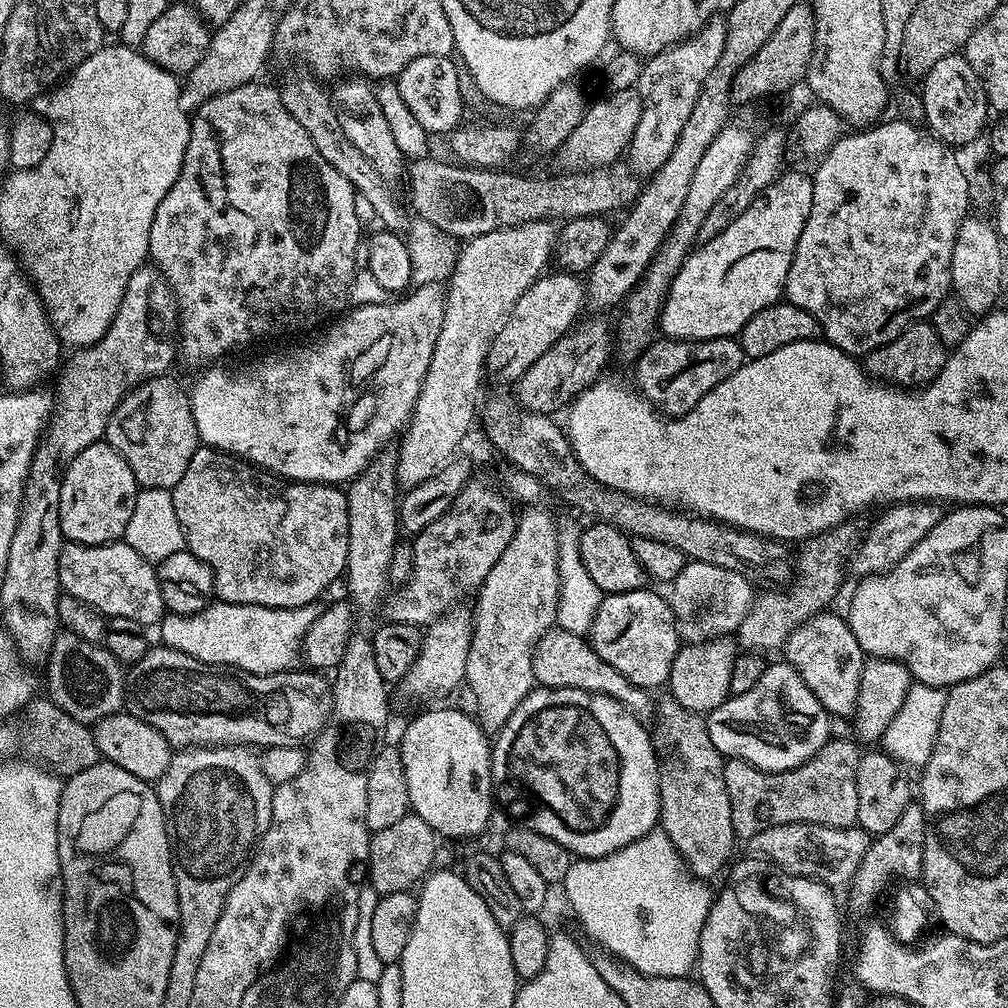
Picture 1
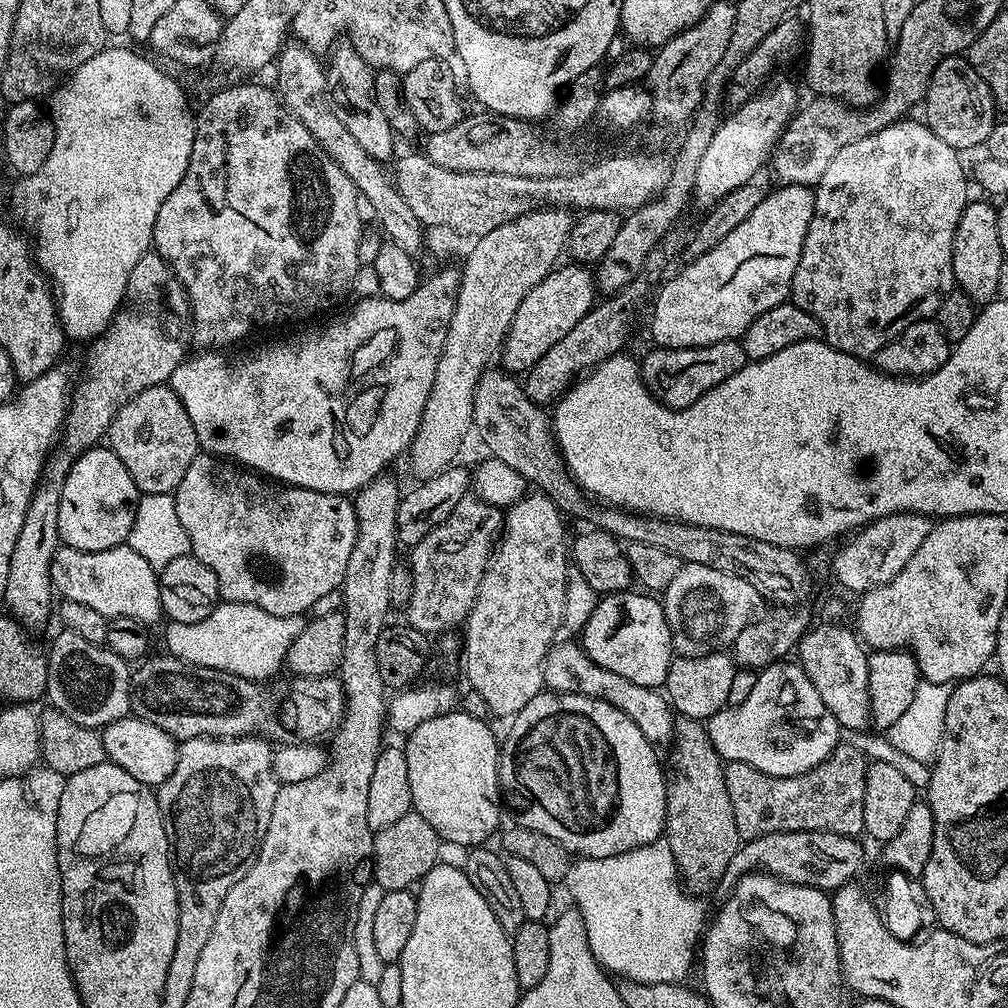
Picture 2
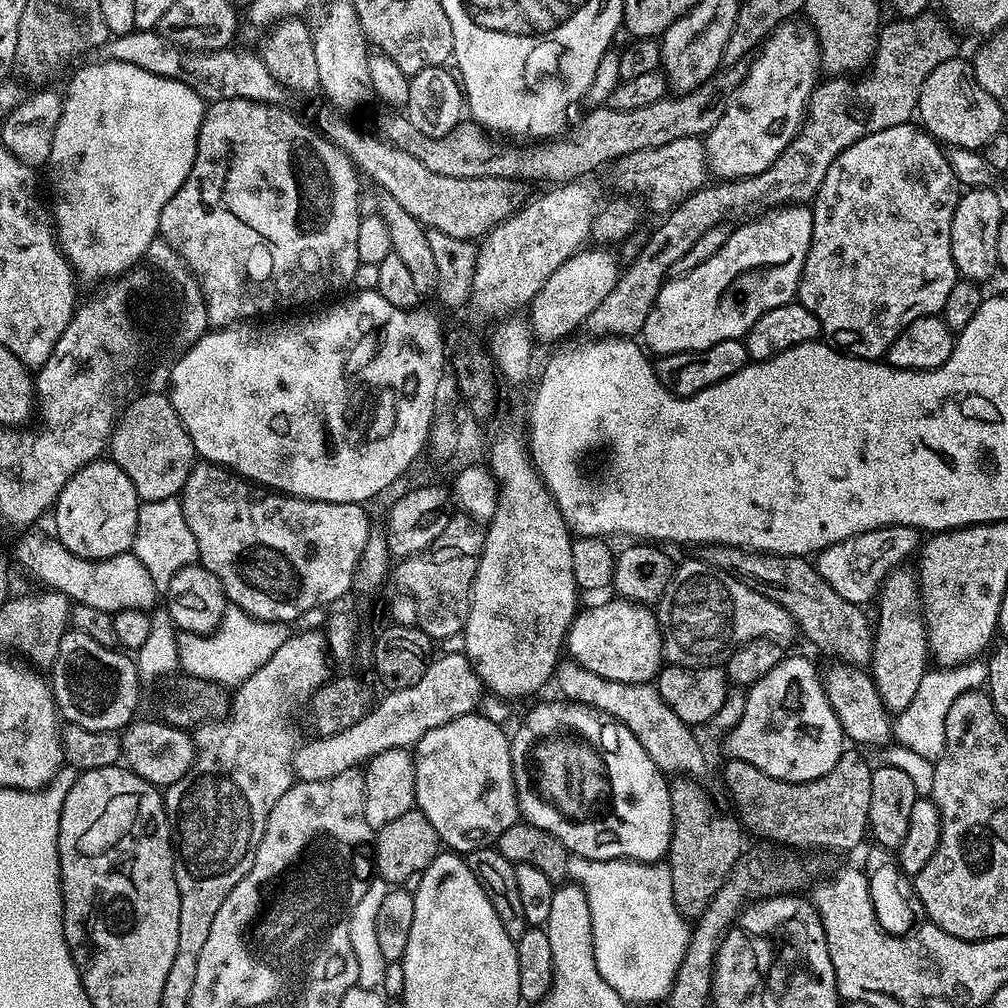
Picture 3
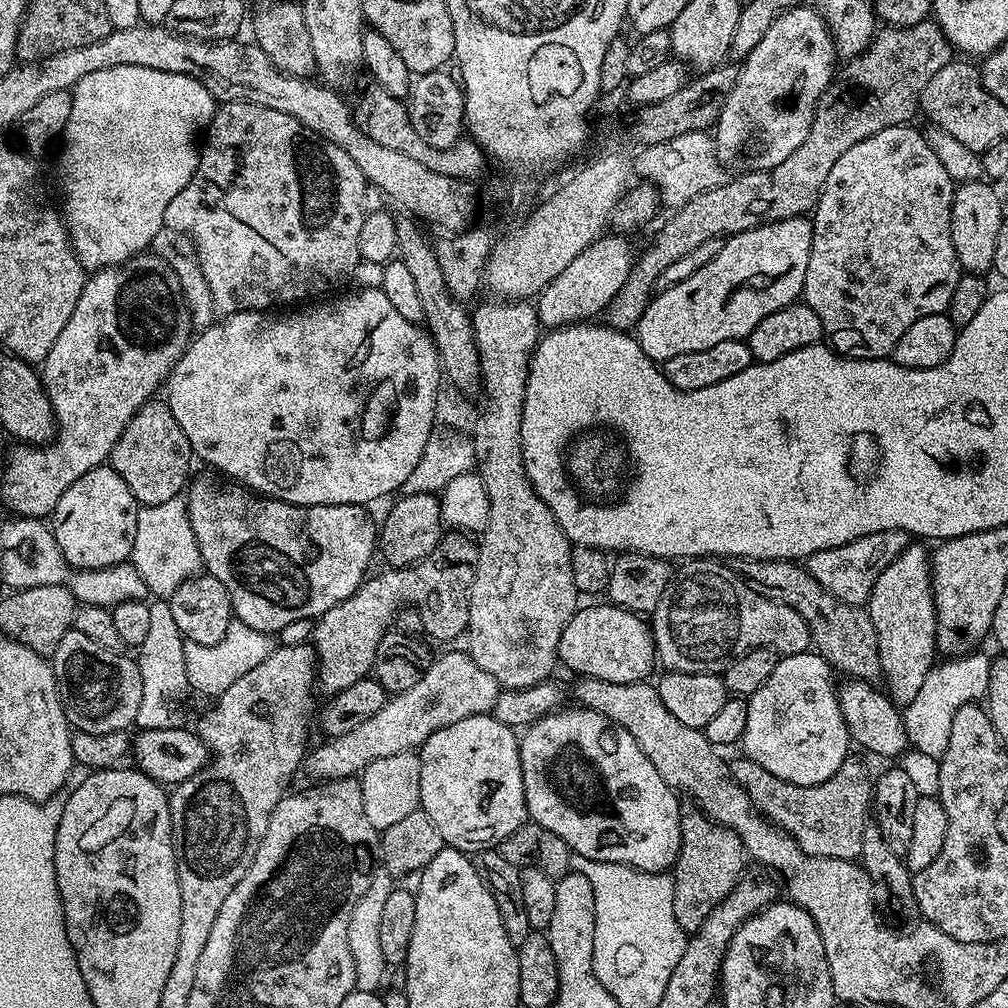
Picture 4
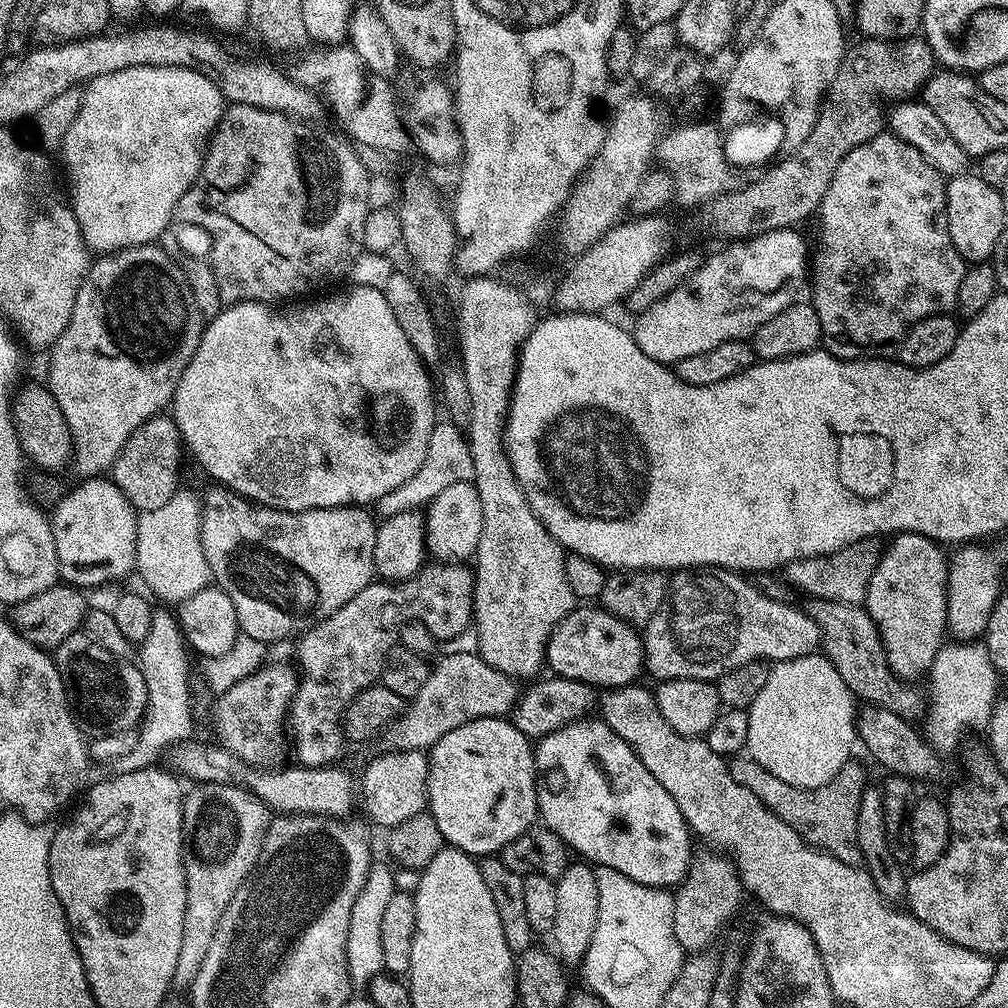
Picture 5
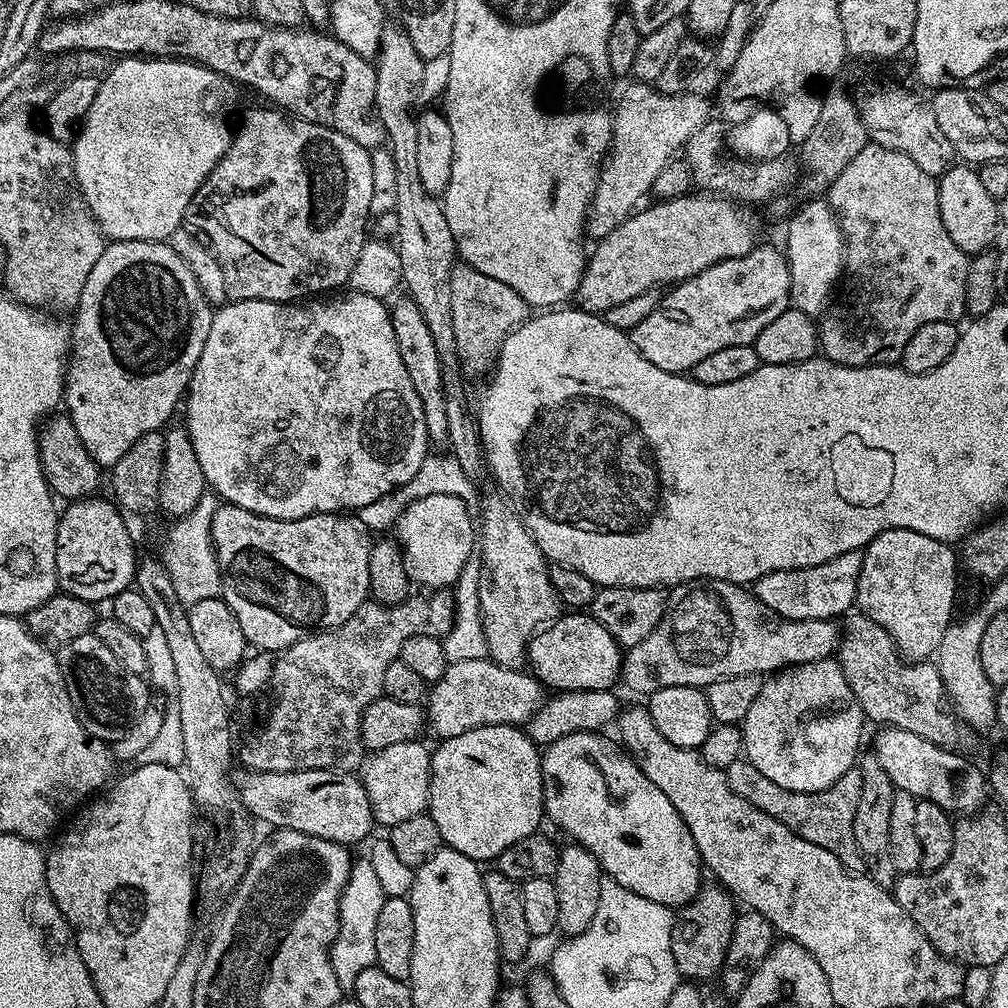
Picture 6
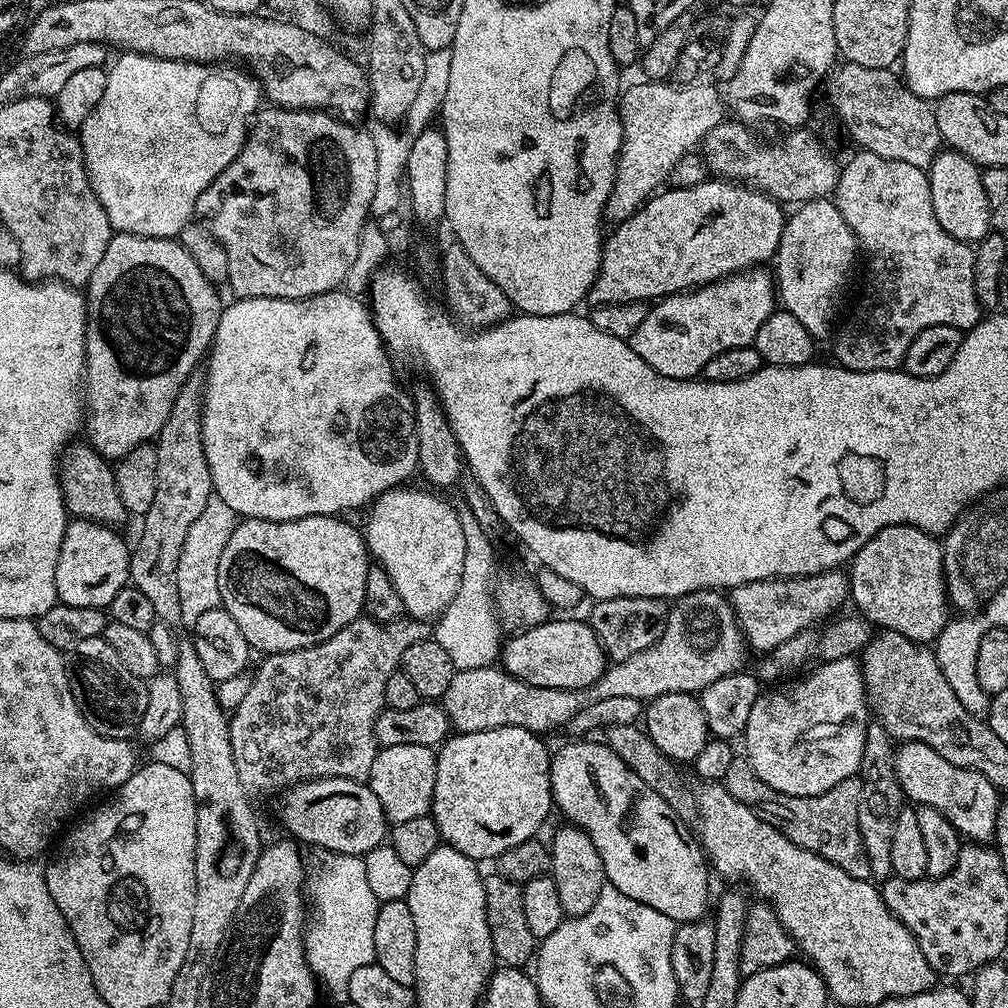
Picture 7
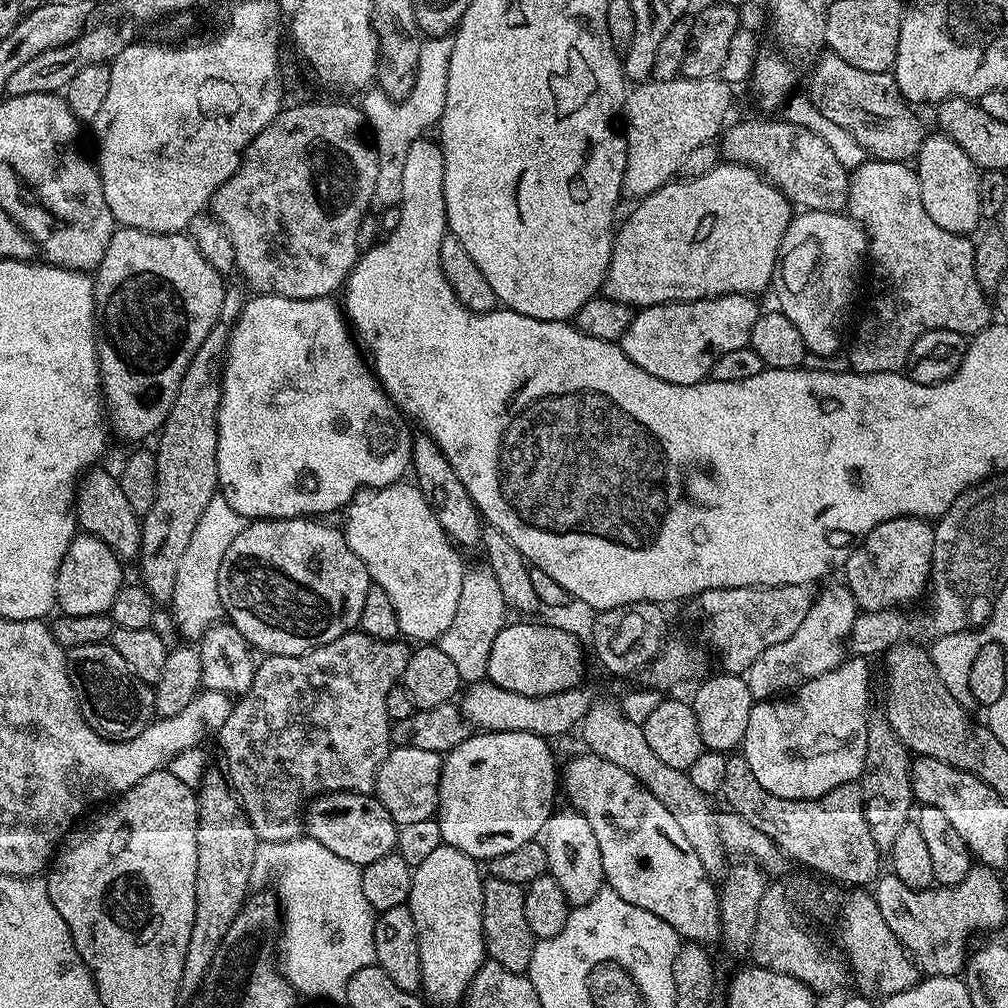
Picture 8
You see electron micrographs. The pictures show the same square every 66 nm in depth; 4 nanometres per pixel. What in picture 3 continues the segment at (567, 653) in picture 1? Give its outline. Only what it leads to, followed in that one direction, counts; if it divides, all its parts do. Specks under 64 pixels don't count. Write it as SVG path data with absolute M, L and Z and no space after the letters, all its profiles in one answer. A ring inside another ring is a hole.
M564 658L557 663L554 673L554 684L560 687L559 695L565 700L585 704L597 708L600 712L610 714L615 720L621 720L642 742L642 750L650 754L650 758L665 774L692 774L695 768L704 764L704 752L696 741L691 727L666 706L662 694L655 683L627 684L610 678L602 678L602 674L594 674L594 670L586 670L586 666L577 664L571 658Z

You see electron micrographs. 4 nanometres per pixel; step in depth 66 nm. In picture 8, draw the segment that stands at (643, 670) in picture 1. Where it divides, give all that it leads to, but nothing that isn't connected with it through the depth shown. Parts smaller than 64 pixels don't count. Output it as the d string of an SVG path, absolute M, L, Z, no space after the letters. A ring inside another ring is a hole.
M505 623L504 628L494 638L490 649L487 679L502 690L514 690L514 694L527 696L549 696L581 687L584 676L584 648L572 632L564 628L555 628L552 624L512 624Z

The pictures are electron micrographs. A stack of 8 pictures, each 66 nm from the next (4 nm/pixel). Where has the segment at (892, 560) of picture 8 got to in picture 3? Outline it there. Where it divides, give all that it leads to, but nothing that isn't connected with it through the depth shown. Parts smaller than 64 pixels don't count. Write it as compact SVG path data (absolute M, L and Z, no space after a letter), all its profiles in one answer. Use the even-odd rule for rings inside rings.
M897 570L884 579L878 592L880 621L875 621L872 637L872 659L870 675L884 707L895 714L910 706L924 673L930 668L928 633L923 615L918 608L918 580L905 570ZM916 608L916 612L914 611Z

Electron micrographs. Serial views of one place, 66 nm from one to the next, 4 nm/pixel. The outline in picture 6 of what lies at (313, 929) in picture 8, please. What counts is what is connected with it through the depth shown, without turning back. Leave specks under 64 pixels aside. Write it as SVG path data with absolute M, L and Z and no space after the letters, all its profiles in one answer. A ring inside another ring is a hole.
M368 858L357 859L352 865L352 873L344 893L340 896L340 929L330 949L334 974L338 978L341 989L350 990L354 986L354 978L362 974L362 970L373 967L376 962L374 954L374 925L378 923L378 910L382 910L382 902L386 898L374 868Z

